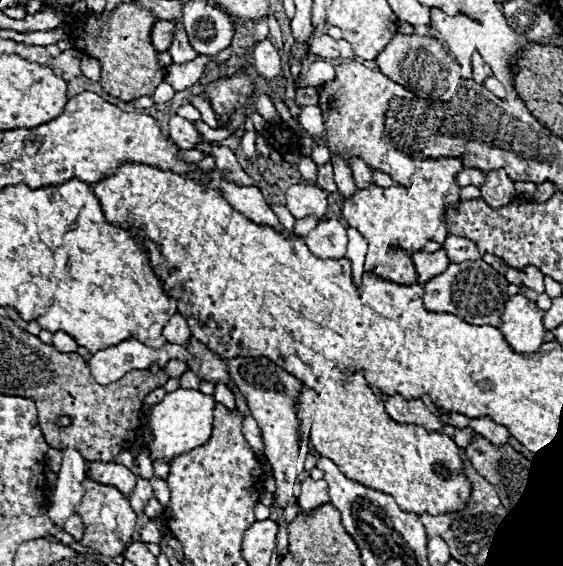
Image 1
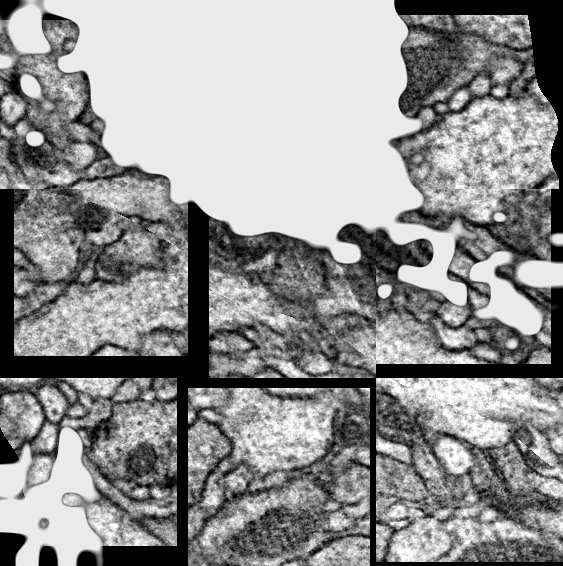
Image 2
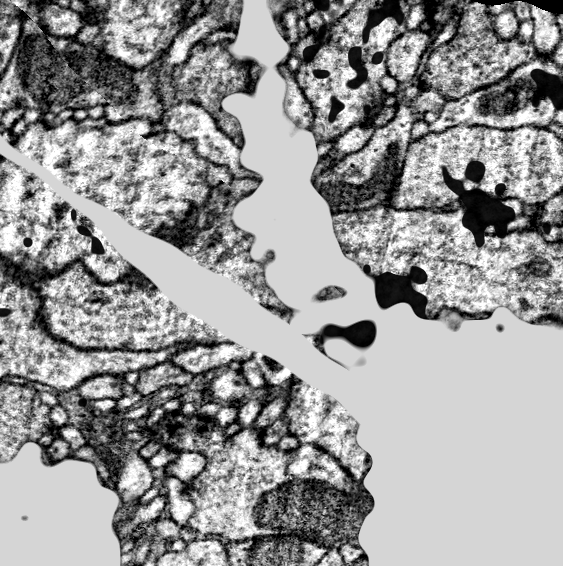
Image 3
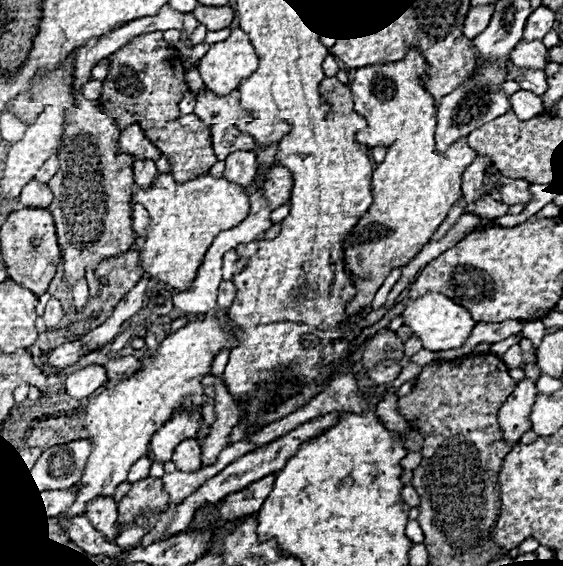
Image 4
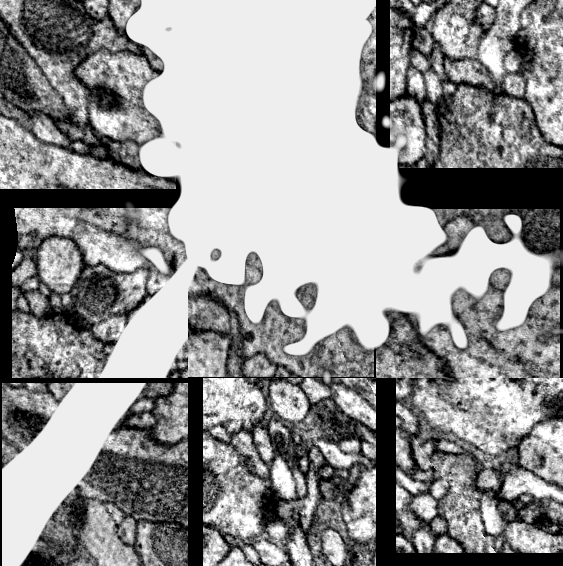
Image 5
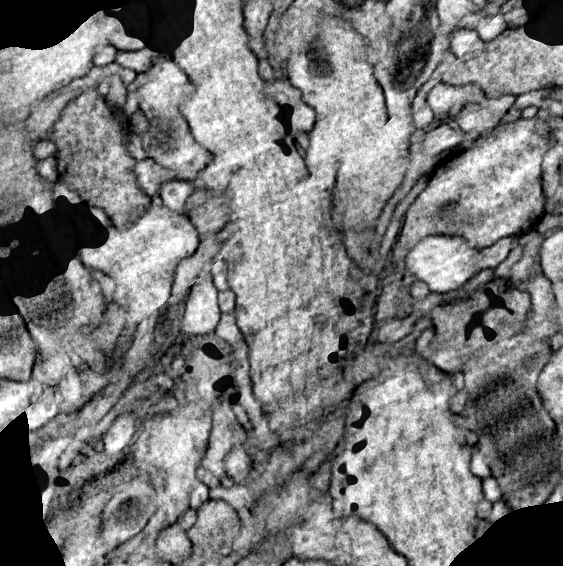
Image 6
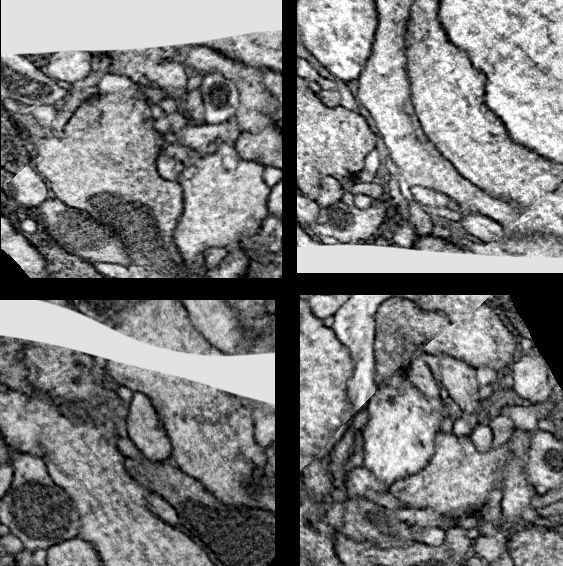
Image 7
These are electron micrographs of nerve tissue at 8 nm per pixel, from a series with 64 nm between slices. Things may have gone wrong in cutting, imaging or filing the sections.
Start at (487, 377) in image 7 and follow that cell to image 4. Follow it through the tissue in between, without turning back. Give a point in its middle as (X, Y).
(514, 357)

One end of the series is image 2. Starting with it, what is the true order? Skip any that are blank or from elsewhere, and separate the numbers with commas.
2, 4, 6, 5, 1, 3, 7

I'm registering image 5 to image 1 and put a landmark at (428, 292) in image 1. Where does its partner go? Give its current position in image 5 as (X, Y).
(142, 290)

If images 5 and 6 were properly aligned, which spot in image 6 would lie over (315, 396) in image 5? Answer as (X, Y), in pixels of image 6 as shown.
(223, 332)

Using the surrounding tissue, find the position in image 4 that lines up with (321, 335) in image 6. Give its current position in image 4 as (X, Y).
(305, 354)

